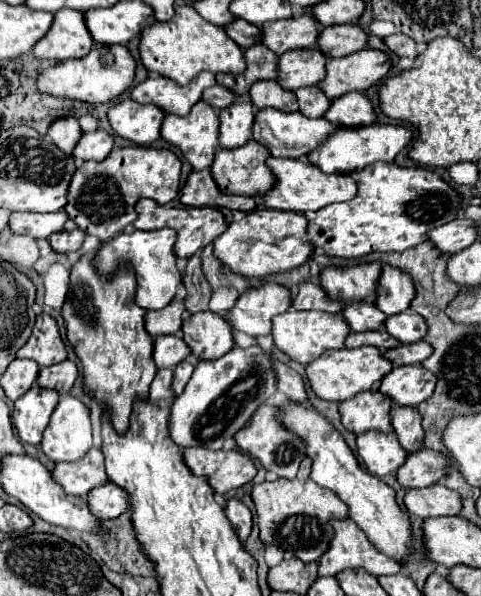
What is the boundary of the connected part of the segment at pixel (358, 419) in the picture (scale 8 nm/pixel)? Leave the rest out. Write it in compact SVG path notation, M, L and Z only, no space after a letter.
M379 391L357 393L353 399L345 399L339 403L341 423L347 431L359 435L371 429L391 433L391 399Z

